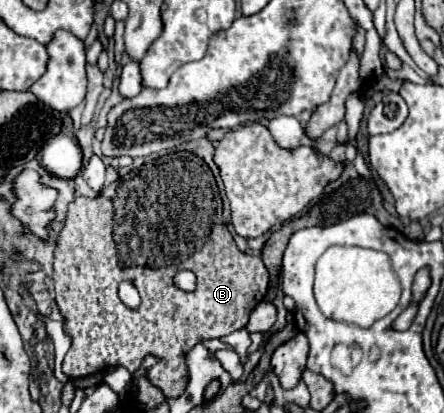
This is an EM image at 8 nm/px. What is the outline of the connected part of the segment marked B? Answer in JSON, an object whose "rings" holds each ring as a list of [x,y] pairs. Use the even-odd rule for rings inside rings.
{"rings":[[[175,151],[175,153],[169,153],[169,155],[163,155],[159,159],[153,159],[153,161],[147,161],[141,171],[131,171],[129,175],[125,175],[119,185],[117,181],[107,185],[99,197],[95,199],[85,199],[85,197],[77,197],[73,203],[69,203],[67,207],[67,217],[65,217],[65,225],[59,233],[59,239],[57,239],[57,247],[55,247],[55,271],[53,271],[53,281],[55,281],[55,291],[57,291],[57,307],[65,319],[65,333],[71,337],[71,349],[69,353],[65,355],[65,361],[63,361],[63,373],[69,377],[69,379],[81,379],[81,377],[87,377],[87,375],[93,375],[93,373],[99,373],[99,371],[105,371],[105,369],[111,369],[113,365],[121,365],[125,367],[127,371],[135,371],[139,369],[139,365],[143,363],[145,355],[155,355],[159,359],[157,365],[153,365],[149,371],[147,371],[147,379],[159,387],[163,391],[165,397],[179,397],[183,395],[185,387],[187,387],[187,381],[189,381],[189,371],[187,371],[187,363],[185,363],[185,353],[189,349],[193,349],[197,343],[205,341],[205,339],[219,339],[219,337],[225,337],[233,331],[239,331],[239,329],[245,329],[247,321],[249,321],[249,315],[251,311],[257,307],[257,303],[263,301],[265,293],[267,293],[267,283],[269,283],[269,273],[267,273],[267,267],[265,263],[261,261],[261,257],[251,257],[247,253],[241,253],[233,241],[233,235],[229,233],[229,229],[225,227],[223,223],[223,217],[221,217],[221,197],[219,197],[219,189],[217,189],[217,183],[215,183],[215,177],[211,173],[211,169],[207,167],[207,163],[197,157],[195,153],[191,151]],[[117,197],[117,227],[115,227],[115,205],[113,205],[113,199]],[[175,269],[189,269],[197,275],[197,289],[193,293],[185,293],[181,289],[177,289],[173,285],[173,275],[175,275]],[[121,281],[135,281],[139,293],[141,293],[141,305],[137,309],[129,309],[117,295],[117,287]]]}

